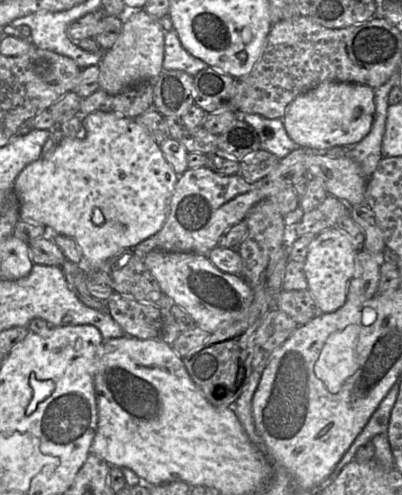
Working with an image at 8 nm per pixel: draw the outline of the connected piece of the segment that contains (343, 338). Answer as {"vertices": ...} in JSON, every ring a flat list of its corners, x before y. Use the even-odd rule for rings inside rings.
{"vertices":[[349,327,331,336,322,346,314,373,331,393,338,393,343,383,357,369,355,341,357,329]]}

